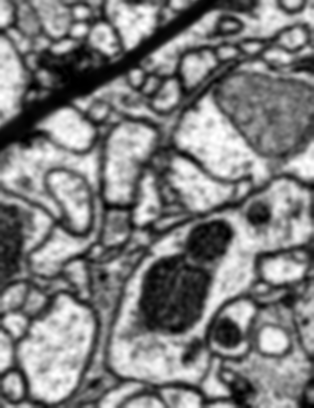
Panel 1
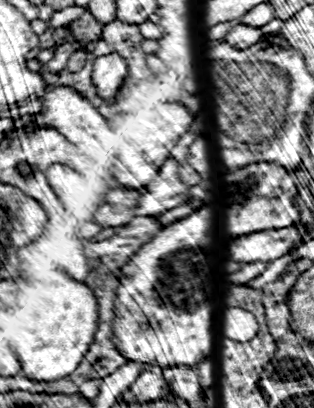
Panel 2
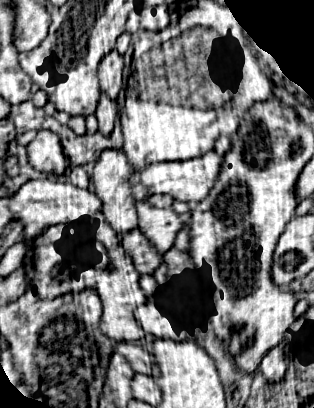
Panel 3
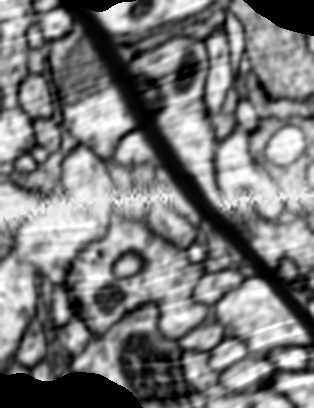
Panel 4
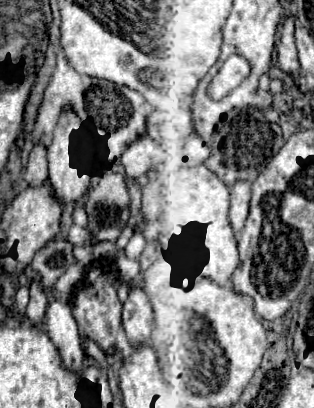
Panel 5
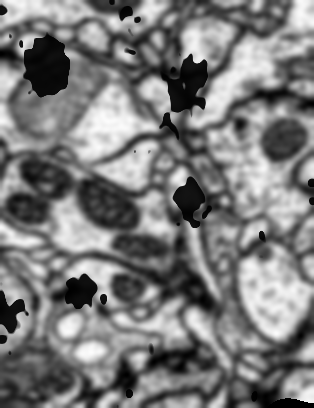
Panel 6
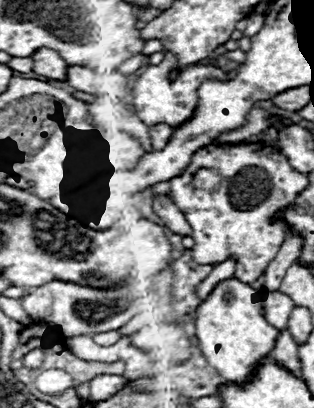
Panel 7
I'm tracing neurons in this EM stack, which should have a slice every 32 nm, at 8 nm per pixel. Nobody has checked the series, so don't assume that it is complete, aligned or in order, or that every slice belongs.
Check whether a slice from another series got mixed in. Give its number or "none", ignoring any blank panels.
5

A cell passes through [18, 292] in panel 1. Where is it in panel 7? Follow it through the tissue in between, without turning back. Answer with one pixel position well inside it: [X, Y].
[297, 282]

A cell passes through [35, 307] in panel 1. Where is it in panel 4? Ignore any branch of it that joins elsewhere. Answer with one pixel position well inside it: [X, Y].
[209, 337]

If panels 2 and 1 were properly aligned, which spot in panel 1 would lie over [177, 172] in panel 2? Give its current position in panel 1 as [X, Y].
[157, 188]

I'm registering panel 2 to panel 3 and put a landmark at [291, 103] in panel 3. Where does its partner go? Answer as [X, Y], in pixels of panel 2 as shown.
[303, 182]

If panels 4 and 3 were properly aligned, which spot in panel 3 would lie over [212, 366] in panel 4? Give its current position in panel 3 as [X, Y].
[130, 383]

